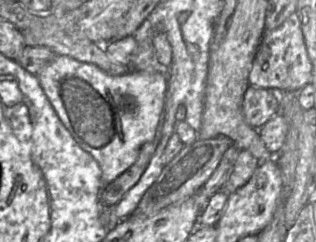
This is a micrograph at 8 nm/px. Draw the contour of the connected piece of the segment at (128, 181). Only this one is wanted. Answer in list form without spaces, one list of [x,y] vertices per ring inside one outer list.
[[[164,110],[161,114],[154,139],[151,142],[146,143],[141,148],[137,160],[130,168],[117,177],[105,189],[101,190],[100,201],[102,204],[102,210],[109,206],[116,205],[139,181],[142,174],[146,170],[161,138],[163,121]]]

